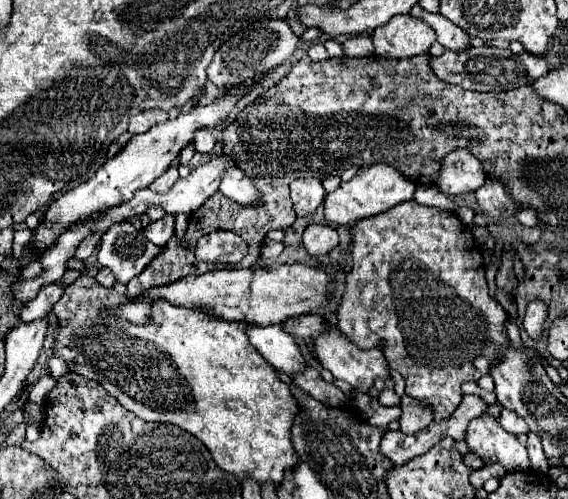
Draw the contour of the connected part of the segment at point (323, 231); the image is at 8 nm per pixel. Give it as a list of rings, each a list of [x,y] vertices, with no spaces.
[[[310,224],[304,230],[304,248],[310,256],[328,254],[338,246],[338,232],[328,224]]]

